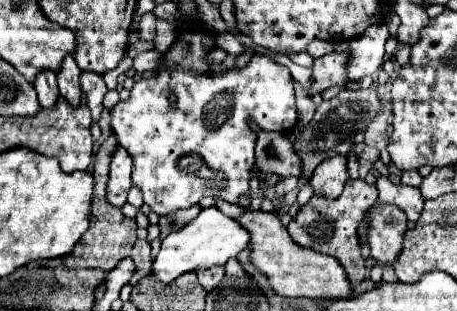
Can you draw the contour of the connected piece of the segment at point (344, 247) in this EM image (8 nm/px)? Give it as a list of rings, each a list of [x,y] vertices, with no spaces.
[[[360,178],[349,179],[340,198],[336,198],[336,200],[318,198],[318,194],[314,194],[310,198],[310,202],[306,206],[302,206],[298,210],[298,214],[292,218],[292,222],[288,224],[288,232],[294,238],[294,242],[298,242],[300,246],[308,246],[312,250],[336,256],[342,262],[342,266],[346,268],[350,282],[356,286],[366,276],[366,264],[362,260],[360,246],[358,246],[358,226],[360,226],[366,210],[376,202],[376,196],[378,196],[378,192],[376,192],[375,185],[370,185]]]

